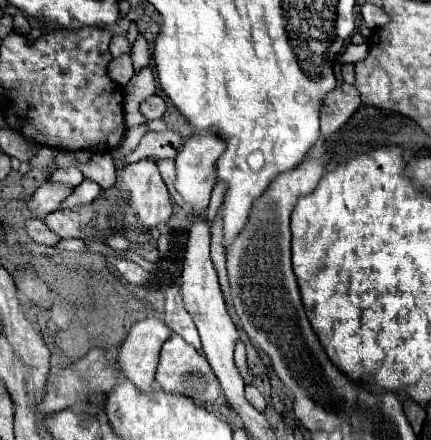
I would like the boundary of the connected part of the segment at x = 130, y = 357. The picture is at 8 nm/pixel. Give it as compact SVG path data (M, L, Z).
M146 318L136 322L118 352L118 366L126 378L130 378L142 392L148 392L154 384L158 366L158 354L162 344L174 332L158 318Z

